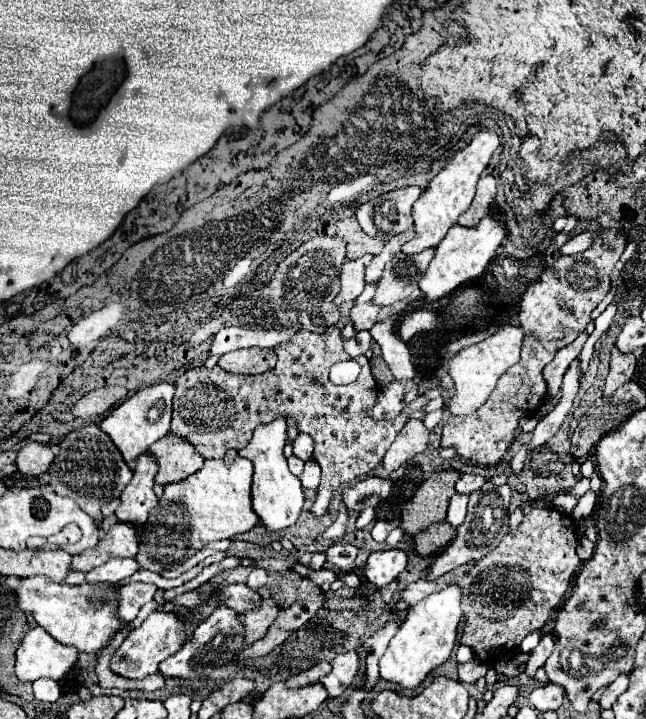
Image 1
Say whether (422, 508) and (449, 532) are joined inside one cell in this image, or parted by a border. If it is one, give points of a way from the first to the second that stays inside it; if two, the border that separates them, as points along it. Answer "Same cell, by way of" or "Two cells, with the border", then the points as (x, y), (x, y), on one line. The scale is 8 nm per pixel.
Two cells, with the border (412, 539), (414, 535), (417, 535), (419, 532), (422, 532), (423, 530), (426, 530), (429, 526), (431, 526), (431, 524), (446, 521)

